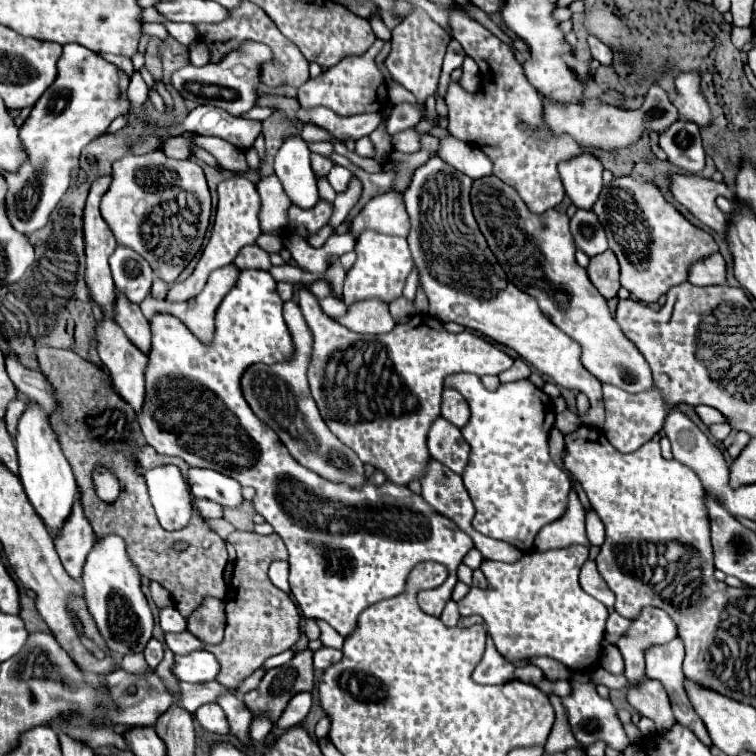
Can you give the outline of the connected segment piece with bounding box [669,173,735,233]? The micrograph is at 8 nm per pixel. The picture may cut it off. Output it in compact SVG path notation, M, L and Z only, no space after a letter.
M669 173L669 191L703 225L711 227L717 233L725 233L727 215L723 215L715 205L715 199L719 195L735 201L733 193L727 189L725 183L715 183L713 179L705 179L697 175Z

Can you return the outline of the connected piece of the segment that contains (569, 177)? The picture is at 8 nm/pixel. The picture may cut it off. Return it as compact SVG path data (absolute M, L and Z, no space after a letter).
M581 153L577 159L571 159L571 163L561 163L559 175L563 179L571 203L577 209L593 209L603 187L601 173L603 167L599 159L589 153Z

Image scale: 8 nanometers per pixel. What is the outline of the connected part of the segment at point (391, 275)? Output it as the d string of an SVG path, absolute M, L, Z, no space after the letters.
M363 231L363 237L357 239L355 245L357 251L357 261L349 269L347 279L345 279L345 297L343 303L355 303L361 299L377 297L377 295L401 295L405 287L405 279L409 275L409 247L405 237L393 237L393 235L383 235L375 231Z

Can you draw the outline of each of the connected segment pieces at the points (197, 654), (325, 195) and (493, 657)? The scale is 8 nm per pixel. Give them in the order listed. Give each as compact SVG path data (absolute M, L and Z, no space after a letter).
M193 651L189 655L175 655L175 663L171 671L179 681L205 683L217 677L219 663L215 655L209 651Z
M323 177L323 179L319 179L317 183L319 183L319 195L321 195L321 199L327 201L327 203L333 203L333 199L335 199L337 193L335 193L333 187L329 185L329 181Z
M487 637L487 651L481 659L481 663L473 671L473 679L481 685L501 685L513 679L513 663L503 659L497 649L491 643L491 637Z

